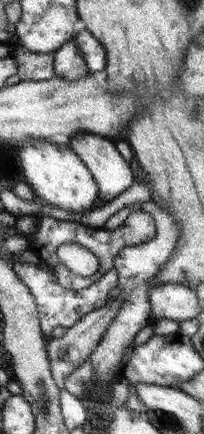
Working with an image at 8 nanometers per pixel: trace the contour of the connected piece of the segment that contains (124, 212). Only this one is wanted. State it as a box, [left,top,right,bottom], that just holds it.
[86,201,181,405]

